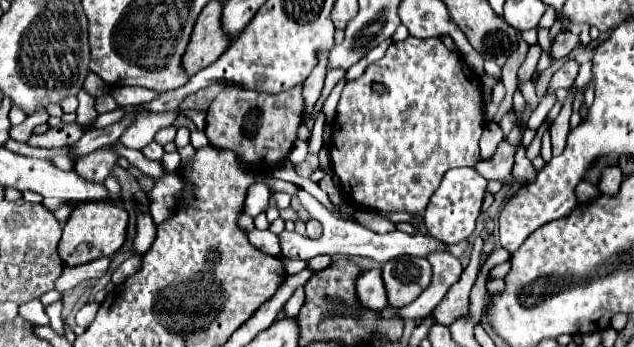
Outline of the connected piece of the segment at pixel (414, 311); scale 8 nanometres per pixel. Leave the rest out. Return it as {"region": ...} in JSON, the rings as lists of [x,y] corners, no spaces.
{"region":[[[429,252],[427,260],[433,266],[433,280],[429,284],[429,288],[415,300],[411,302],[407,308],[395,310],[391,306],[383,308],[381,316],[391,316],[391,312],[399,312],[401,318],[425,318],[427,314],[433,312],[433,308],[443,300],[445,292],[449,290],[451,284],[455,284],[463,272],[463,266],[459,262],[459,258],[451,256],[449,252]]]}

